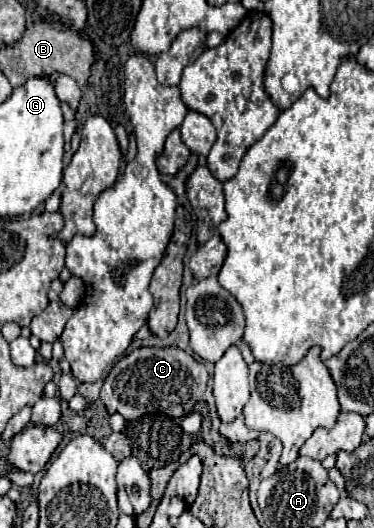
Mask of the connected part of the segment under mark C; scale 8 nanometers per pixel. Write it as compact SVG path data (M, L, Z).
M141 347L119 359L113 369L109 371L101 393L99 393L99 403L105 405L107 413L113 415L115 411L129 421L139 419L145 413L153 411L157 413L161 409L161 401L165 397L165 411L163 413L169 417L183 417L189 415L195 403L201 399L205 387L207 387L207 369L203 363L195 361L191 355L187 355L181 349L149 349Z

